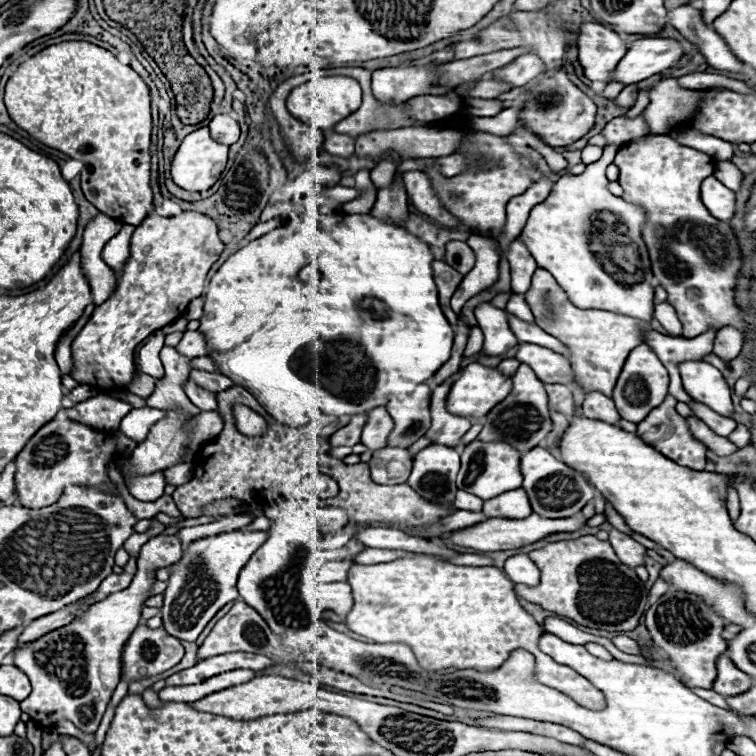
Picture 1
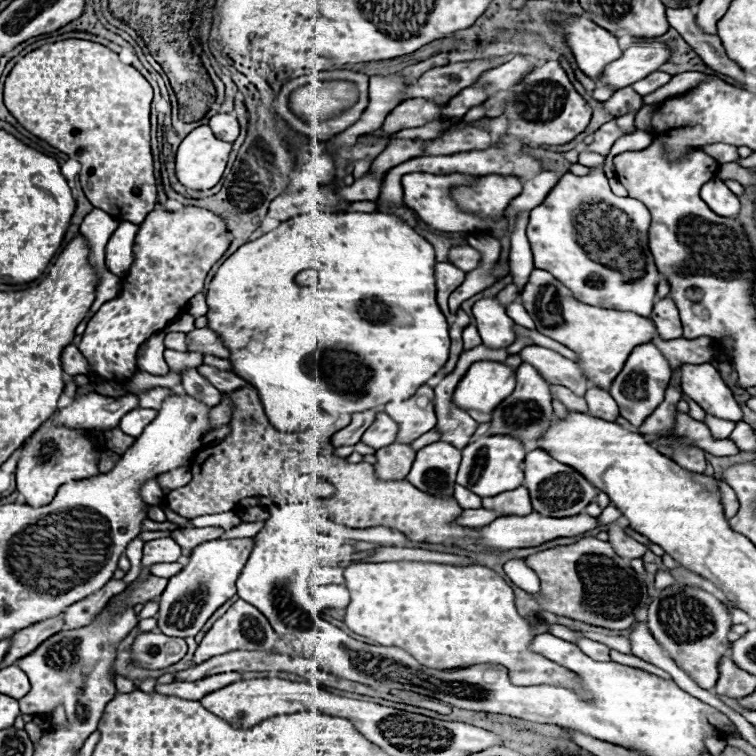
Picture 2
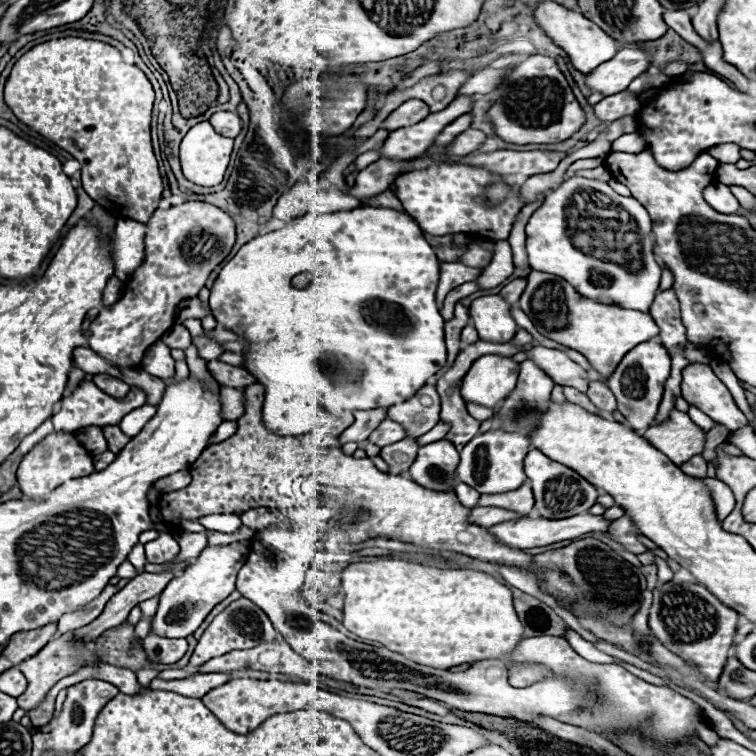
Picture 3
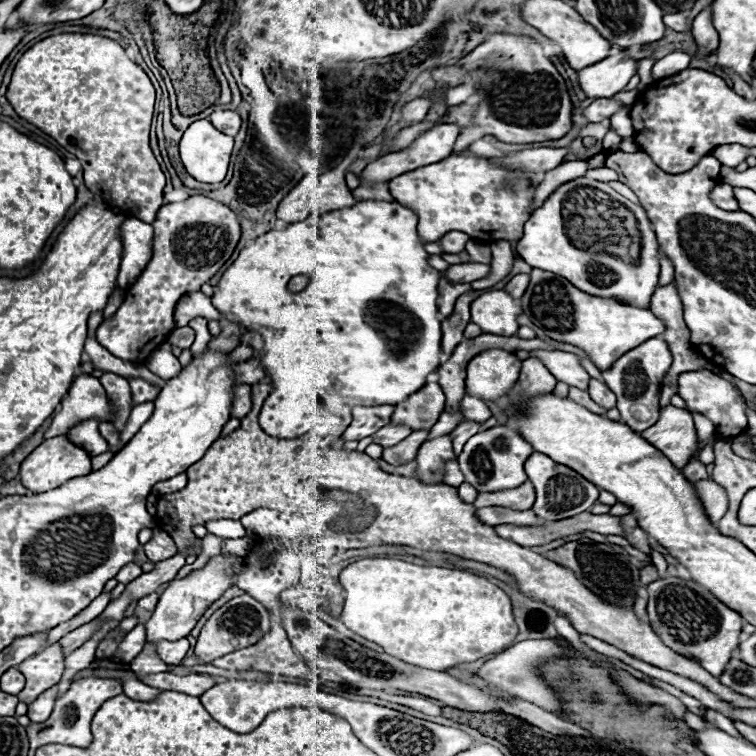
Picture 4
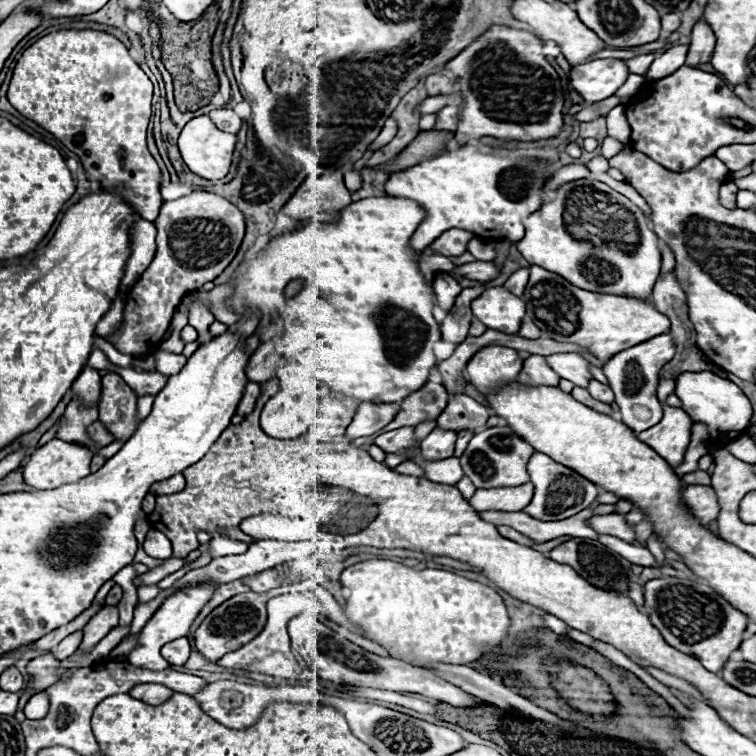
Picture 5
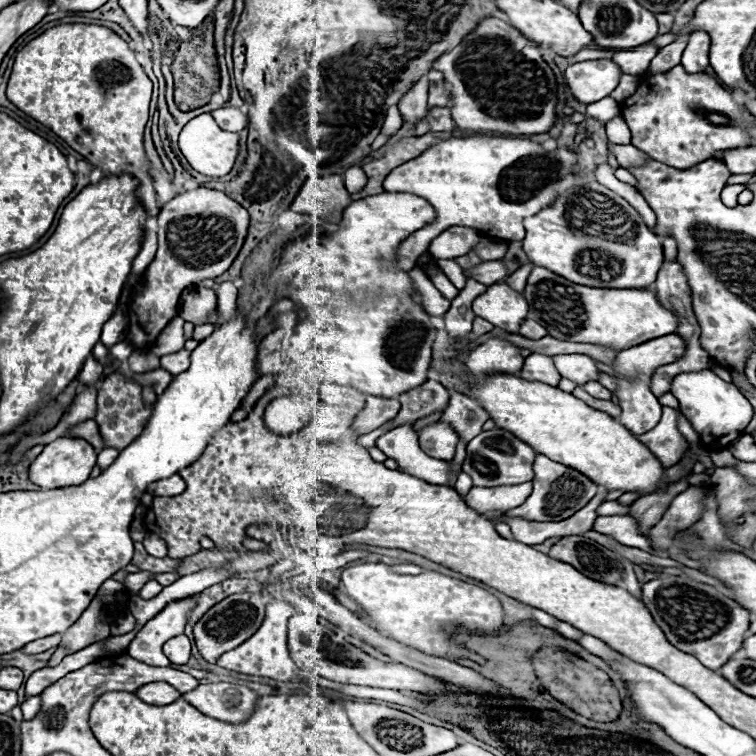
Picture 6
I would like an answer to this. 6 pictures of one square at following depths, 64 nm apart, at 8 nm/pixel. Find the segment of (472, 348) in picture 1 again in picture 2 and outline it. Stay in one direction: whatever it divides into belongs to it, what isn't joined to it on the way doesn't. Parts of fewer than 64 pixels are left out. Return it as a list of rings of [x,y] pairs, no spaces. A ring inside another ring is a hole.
[[[470,324],[468,328],[464,328],[464,350],[472,350],[476,346],[480,346],[480,334],[476,326]]]

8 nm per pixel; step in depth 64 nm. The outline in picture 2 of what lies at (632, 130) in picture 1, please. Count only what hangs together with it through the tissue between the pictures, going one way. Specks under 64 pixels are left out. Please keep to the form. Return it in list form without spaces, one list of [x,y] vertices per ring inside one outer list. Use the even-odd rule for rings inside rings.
[[[610,120],[610,122],[606,122],[594,136],[596,136],[596,140],[590,144],[590,146],[584,146],[584,148],[588,148],[588,150],[594,150],[594,152],[598,152],[598,154],[608,154],[610,152],[610,148],[612,148],[612,144],[620,138],[620,136],[626,136],[626,134],[632,134],[632,132],[636,132],[638,128],[636,126],[632,126],[630,130],[620,130],[620,126],[616,124],[616,120]]]

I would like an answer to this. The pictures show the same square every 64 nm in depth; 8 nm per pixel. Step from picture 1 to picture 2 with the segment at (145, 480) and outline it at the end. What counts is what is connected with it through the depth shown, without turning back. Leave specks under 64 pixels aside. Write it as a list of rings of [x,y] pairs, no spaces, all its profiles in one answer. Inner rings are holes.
[[[157,478],[148,480],[140,486],[140,496],[145,503],[151,506],[157,506],[162,499],[164,499],[164,493],[158,484]]]

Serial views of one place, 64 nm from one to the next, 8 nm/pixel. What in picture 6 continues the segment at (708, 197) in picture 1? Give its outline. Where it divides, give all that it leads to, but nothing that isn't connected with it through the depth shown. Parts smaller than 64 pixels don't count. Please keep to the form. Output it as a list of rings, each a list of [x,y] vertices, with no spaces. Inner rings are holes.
[[[740,184],[724,186],[724,190],[722,190],[722,202],[724,202],[726,206],[738,206],[738,204],[736,204],[736,198],[738,198],[738,194],[740,194],[742,190],[744,190],[744,188],[742,188]]]

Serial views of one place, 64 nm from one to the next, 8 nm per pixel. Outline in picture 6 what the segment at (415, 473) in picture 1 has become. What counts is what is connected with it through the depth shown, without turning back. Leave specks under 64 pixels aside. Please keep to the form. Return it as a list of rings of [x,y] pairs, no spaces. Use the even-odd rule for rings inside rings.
[[[434,422],[418,432],[420,448],[438,460],[452,460],[458,444],[458,434],[444,422]]]

